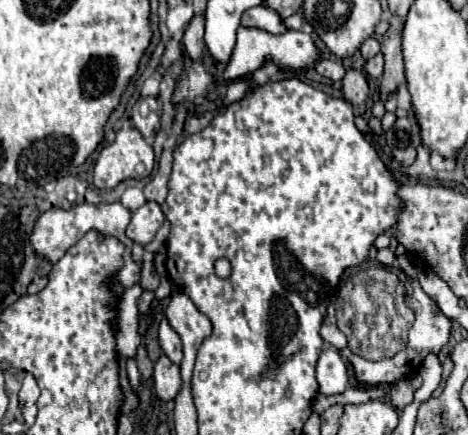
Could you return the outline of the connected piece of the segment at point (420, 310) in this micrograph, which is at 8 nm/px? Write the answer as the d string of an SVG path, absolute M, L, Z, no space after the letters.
M396 265L396 269L394 269L394 273L396 273L398 279L402 279L402 283L404 283L404 287L406 287L406 305L408 305L408 307L414 311L414 315L416 315L416 321L414 321L414 325L412 325L412 329L410 329L410 335L408 335L408 343L406 343L406 347L404 347L402 351L398 351L398 353L396 353L394 357L390 357L390 359L380 359L380 361L368 361L368 359L364 359L364 357L352 353L352 351L348 349L346 335L344 335L344 333L338 329L338 325L336 325L334 305L328 307L328 315L324 317L324 323L322 323L322 329L320 329L322 339L328 341L330 345L334 345L334 347L340 351L340 355L348 359L348 363L352 365L352 369L354 369L354 373L356 373L358 383L368 385L368 387L392 385L392 383L398 381L400 377L408 377L408 375L412 377L412 375L416 375L418 369L420 369L420 365L422 365L422 361L424 361L424 357L426 357L430 351L438 353L438 351L448 343L448 337L450 337L450 319L440 313L440 309L436 307L436 303L422 291L422 287L418 285L418 281L408 279L408 277L404 275L404 271L402 271L398 265Z

